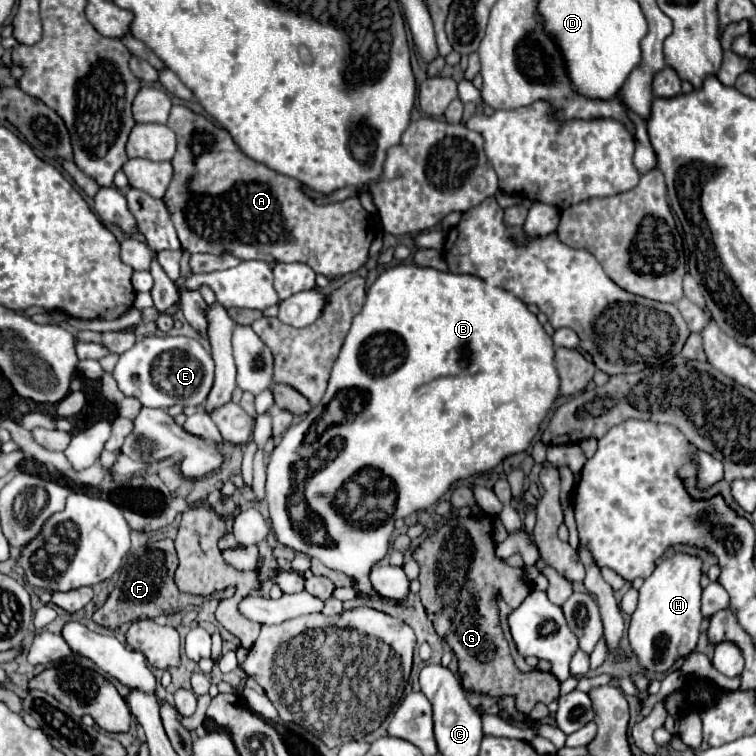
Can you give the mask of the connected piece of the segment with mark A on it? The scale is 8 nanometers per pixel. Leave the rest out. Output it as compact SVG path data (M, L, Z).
M184 105L172 107L168 127L178 137L178 149L170 161L174 167L174 177L164 195L164 203L170 207L170 217L186 251L214 255L218 255L218 251L226 251L238 259L260 259L266 263L300 261L328 279L340 279L364 267L376 231L370 213L364 211L358 197L332 205L316 205L314 199L304 195L300 181L252 161L240 151L226 129L214 125L204 115L198 115Z

